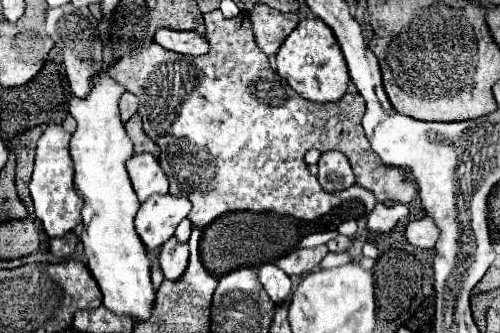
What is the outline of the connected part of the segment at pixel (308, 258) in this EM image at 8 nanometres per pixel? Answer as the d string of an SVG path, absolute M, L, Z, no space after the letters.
M316 246L310 250L294 250L286 256L282 256L276 266L282 268L288 276L300 276L306 272L312 272L314 268L318 268L320 260L328 254L326 246Z

